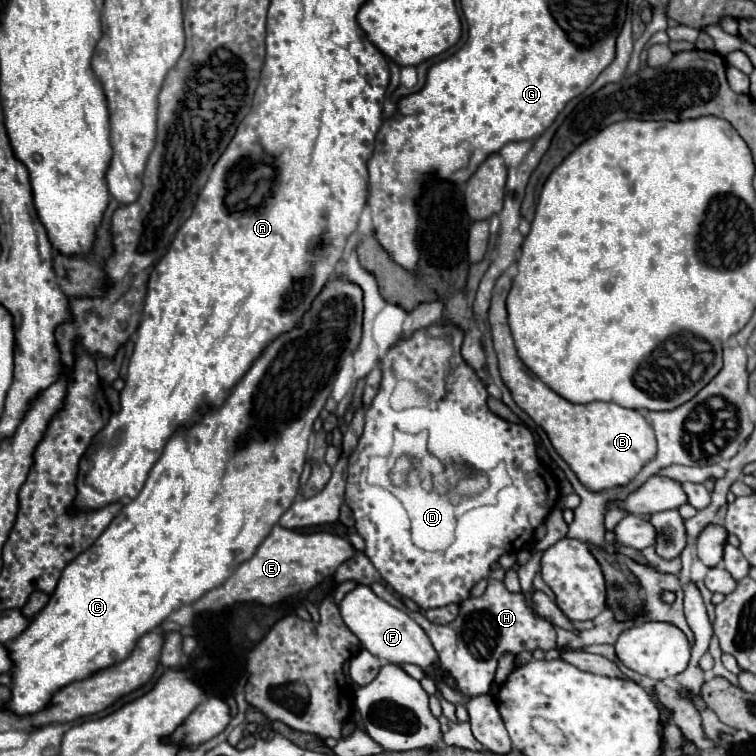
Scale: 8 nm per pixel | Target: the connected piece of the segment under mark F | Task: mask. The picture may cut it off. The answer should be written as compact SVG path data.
M356 586L352 592L348 592L340 602L340 614L344 624L360 640L362 648L366 648L376 658L392 664L410 662L410 664L418 664L424 670L428 670L436 662L436 652L424 630L406 612L378 598L370 586Z

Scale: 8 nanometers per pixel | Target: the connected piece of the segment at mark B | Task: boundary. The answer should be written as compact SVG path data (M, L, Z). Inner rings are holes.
M502 274L496 280L492 292L492 304L488 312L490 332L494 340L494 350L500 362L500 376L508 390L512 392L514 402L548 434L556 452L568 462L574 474L582 484L590 490L606 490L612 486L628 484L642 468L642 464L654 458L654 430L642 416L642 412L618 406L614 402L588 402L588 404L572 404L550 390L540 378L530 374L524 362L516 354L516 346L508 326L506 298L512 288L512 280Z

